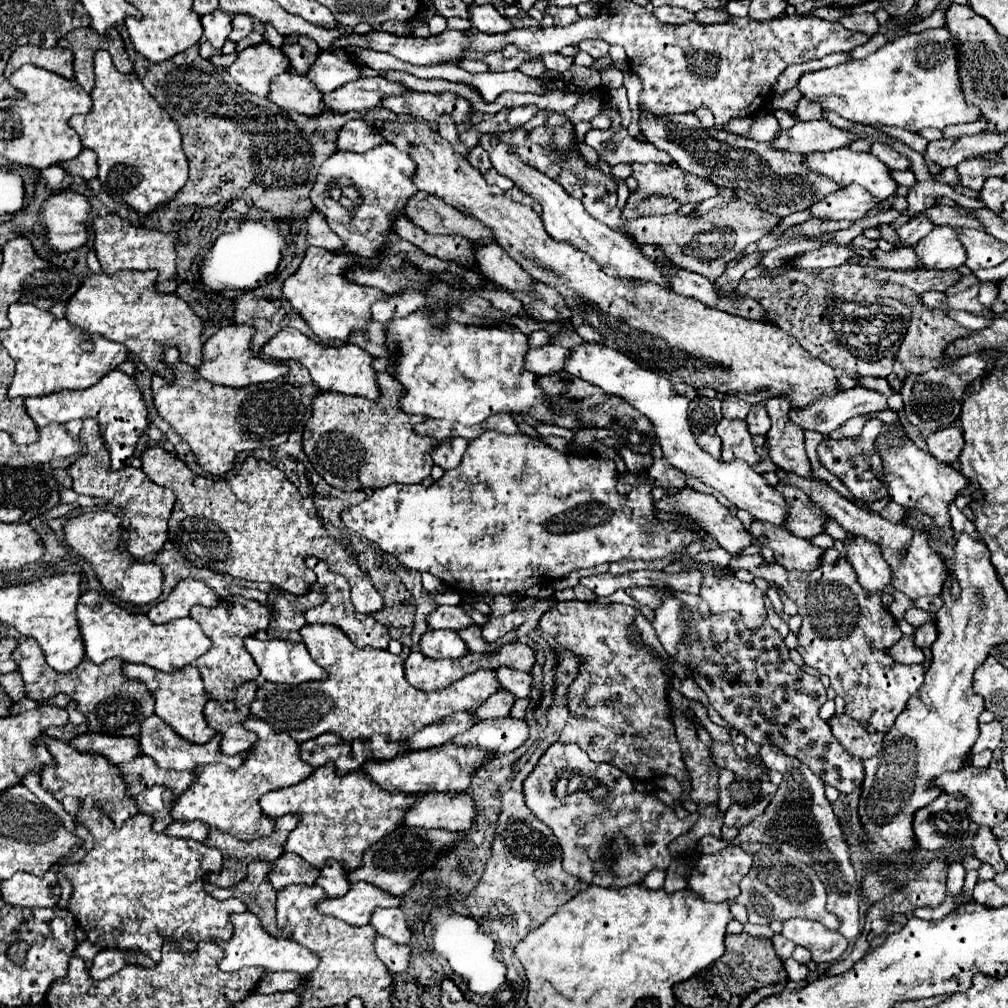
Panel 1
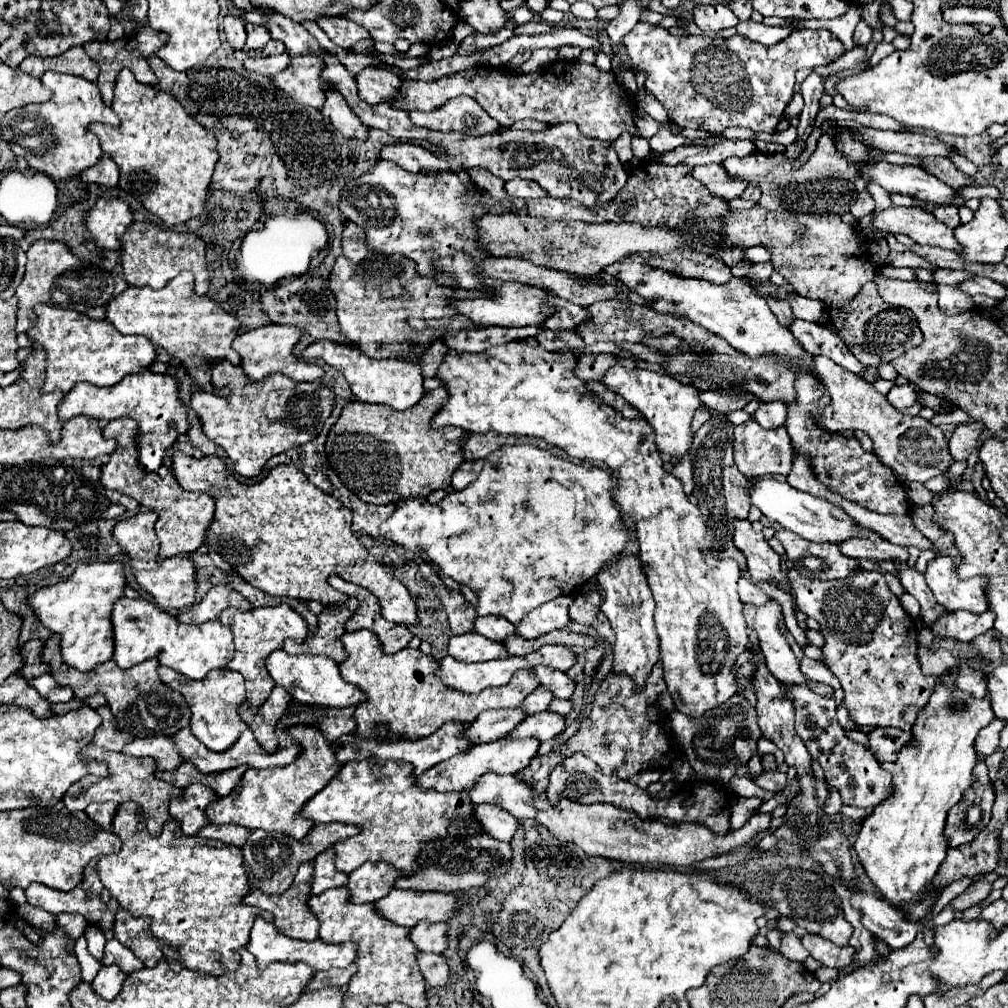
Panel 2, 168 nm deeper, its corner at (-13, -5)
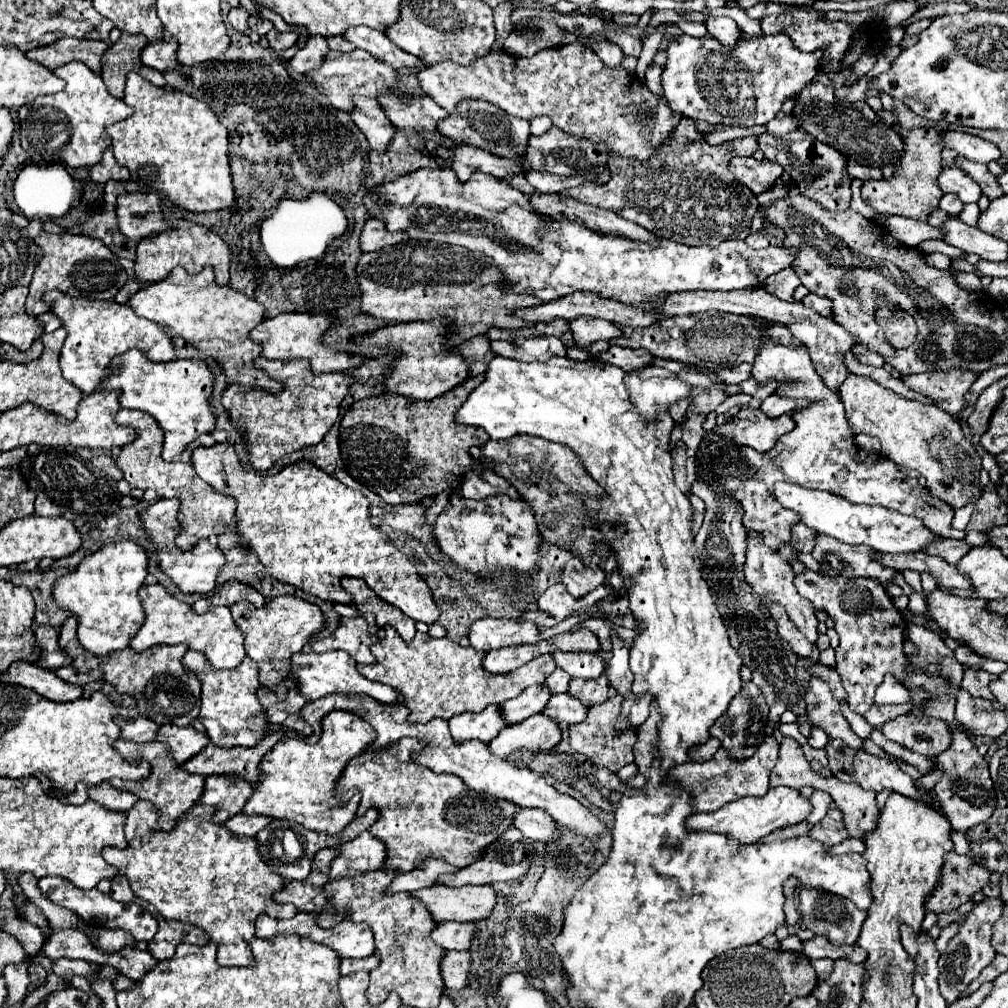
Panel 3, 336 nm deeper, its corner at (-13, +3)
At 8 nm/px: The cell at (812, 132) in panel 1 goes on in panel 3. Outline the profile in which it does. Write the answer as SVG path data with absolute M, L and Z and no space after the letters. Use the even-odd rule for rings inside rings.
M946 131L944 147L954 149L960 157L966 157L966 159L978 161L978 163L998 161L1002 157L1000 149L994 143L990 143L982 137L976 137L972 133L964 133L964 131Z

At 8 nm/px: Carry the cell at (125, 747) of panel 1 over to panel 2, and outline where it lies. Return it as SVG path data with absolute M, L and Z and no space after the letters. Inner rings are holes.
M148 737L148 739L134 739L124 747L124 753L136 757L154 757L158 771L176 769L182 761L178 761L178 749L166 741L166 737Z

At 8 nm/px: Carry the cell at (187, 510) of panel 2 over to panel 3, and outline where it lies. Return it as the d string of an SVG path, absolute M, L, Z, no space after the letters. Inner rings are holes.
M120 409L116 415L116 421L122 425L132 425L136 433L136 441L130 445L124 445L120 455L116 457L118 467L124 471L124 479L138 489L152 489L158 493L158 497L176 497L180 499L180 519L182 519L182 531L176 537L176 545L180 549L192 549L200 539L218 537L222 535L232 523L236 513L236 501L232 497L226 497L212 489L208 483L204 483L196 473L192 465L186 463L168 463L162 459L162 445L164 445L164 433L162 427L154 417L148 413L140 413L136 409Z

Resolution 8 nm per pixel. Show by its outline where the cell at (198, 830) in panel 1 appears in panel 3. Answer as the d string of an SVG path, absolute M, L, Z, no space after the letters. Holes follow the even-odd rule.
M240 813L240 815L232 817L232 821L228 821L226 827L228 827L232 833L254 837L254 835L256 835L258 831L262 831L270 821L272 821L272 817L266 817L266 815L246 815L246 813Z

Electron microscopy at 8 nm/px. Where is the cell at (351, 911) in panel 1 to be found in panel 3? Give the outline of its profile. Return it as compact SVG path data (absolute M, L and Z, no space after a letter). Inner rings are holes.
M432 885L412 893L416 899L424 901L434 921L482 921L488 919L494 905L496 893L490 885L474 887L448 887Z

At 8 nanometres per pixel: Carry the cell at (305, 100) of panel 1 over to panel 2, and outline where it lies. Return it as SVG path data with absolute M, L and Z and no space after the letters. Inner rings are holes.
M326 91L320 113L324 119L330 119L332 127L338 129L344 137L354 137L360 141L366 139L368 127L358 121L358 117L350 111L350 107L346 105L346 101L338 91Z

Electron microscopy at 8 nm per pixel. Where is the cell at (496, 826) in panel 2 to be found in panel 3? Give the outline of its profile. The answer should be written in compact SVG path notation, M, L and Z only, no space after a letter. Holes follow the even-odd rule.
M528 807L518 809L514 817L514 827L520 829L524 837L542 843L550 843L562 833L560 827L554 823L554 819L548 817L548 813L544 813L542 809L528 809Z

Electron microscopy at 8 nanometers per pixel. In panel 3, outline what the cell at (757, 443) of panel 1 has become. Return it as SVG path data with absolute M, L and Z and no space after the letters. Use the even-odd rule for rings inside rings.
M742 407L742 411L736 415L734 421L716 427L720 435L734 437L738 445L748 445L756 451L772 449L776 441L792 429L794 429L792 411L782 417L770 419L762 415L760 409L752 409L752 407Z

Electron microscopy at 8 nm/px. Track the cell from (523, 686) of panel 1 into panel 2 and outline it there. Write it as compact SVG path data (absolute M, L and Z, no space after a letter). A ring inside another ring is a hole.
M534 667L532 671L538 677L540 685L544 689L548 689L554 697L558 697L558 699L570 699L572 691L574 691L574 681L568 679L566 673L550 669L550 667Z

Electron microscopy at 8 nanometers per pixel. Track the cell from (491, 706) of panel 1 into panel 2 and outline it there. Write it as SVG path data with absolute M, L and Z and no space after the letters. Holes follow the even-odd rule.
M538 687L538 689L534 689L534 691L524 699L524 703L522 703L522 711L528 713L528 715L540 713L540 711L544 711L544 709L550 705L550 701L552 701L550 693L546 693L544 689Z

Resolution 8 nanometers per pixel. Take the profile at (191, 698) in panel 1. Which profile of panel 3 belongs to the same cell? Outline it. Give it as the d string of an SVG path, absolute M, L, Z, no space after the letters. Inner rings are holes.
M188 651L182 659L186 669L196 669L202 679L202 705L200 705L200 723L206 727L210 741L218 747L254 747L268 735L268 715L260 705L256 691L260 687L258 681L258 665L254 659L246 657L234 669L216 669L208 663L208 659L200 651Z

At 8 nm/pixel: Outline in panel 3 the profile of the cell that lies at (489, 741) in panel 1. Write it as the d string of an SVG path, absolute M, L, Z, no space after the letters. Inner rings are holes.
M560 693L560 695L552 695L552 699L548 701L548 705L542 713L556 717L556 721L562 723L562 727L568 727L568 725L584 721L588 707L582 705L578 697L574 697L570 693Z

